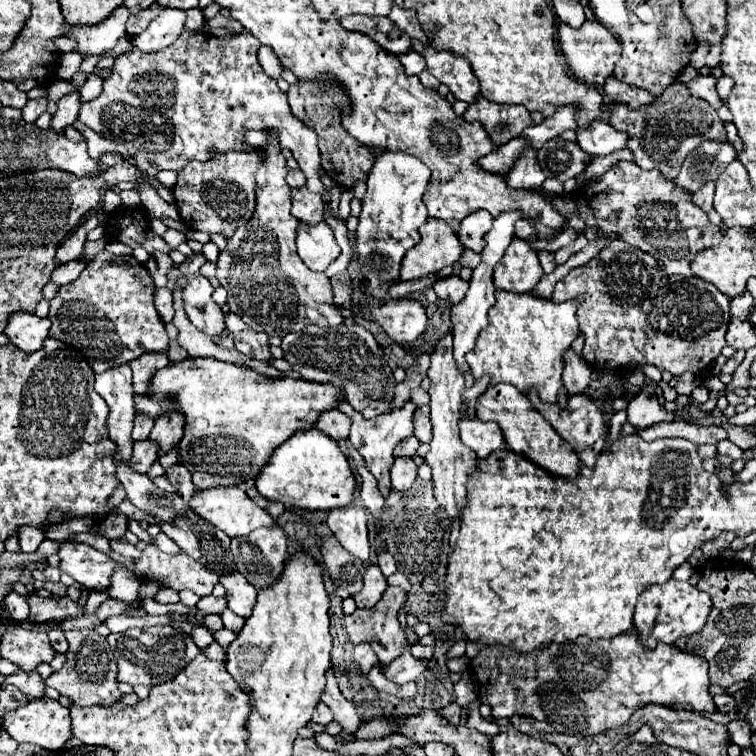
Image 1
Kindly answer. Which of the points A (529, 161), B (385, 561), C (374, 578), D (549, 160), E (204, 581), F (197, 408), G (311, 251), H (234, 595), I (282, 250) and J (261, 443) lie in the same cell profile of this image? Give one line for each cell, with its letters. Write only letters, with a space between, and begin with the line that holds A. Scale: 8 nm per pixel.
A
B
C
D
E
F J
G
H
I

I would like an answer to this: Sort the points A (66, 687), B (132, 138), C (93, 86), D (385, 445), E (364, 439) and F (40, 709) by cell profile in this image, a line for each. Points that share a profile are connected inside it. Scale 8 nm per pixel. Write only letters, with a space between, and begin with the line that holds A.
A
B
C
D E
F

